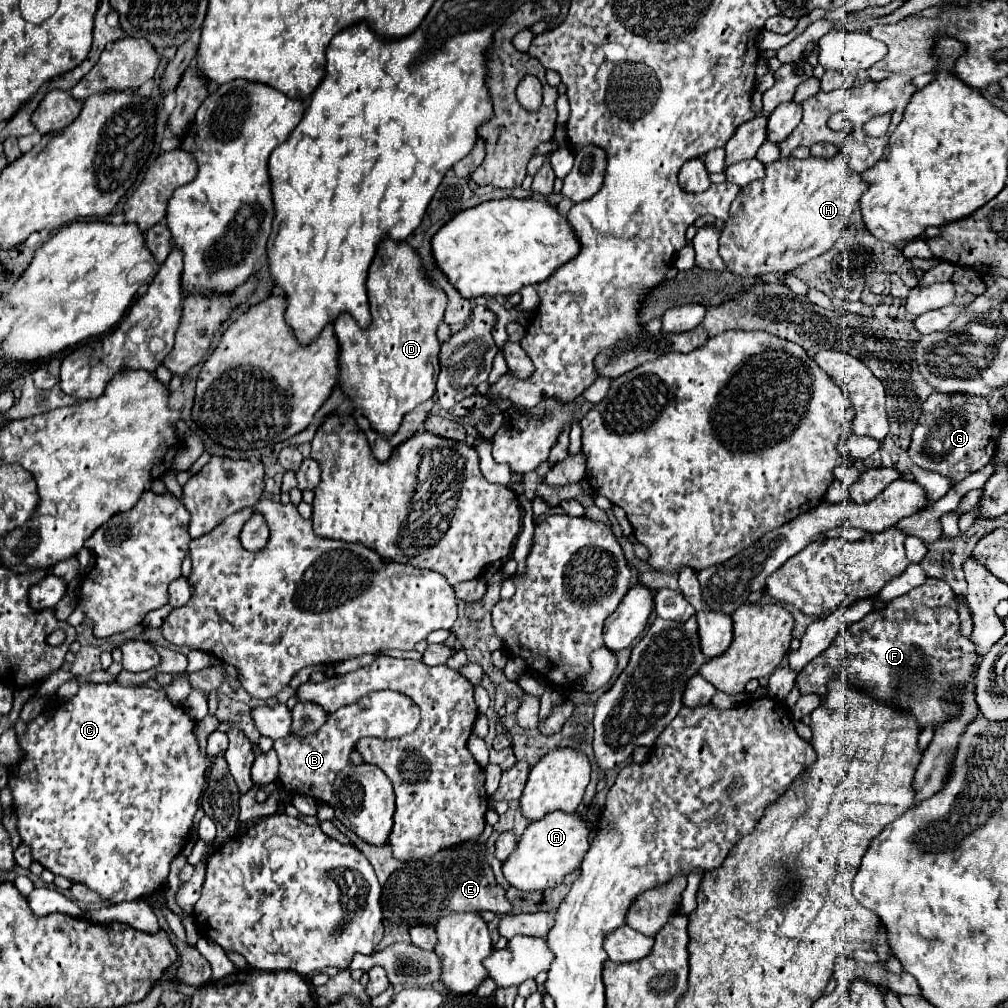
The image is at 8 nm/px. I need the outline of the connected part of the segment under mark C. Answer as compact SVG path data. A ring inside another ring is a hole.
M83 683L69 701L63 701L61 705L57 705L57 709L41 713L33 721L29 721L25 735L19 737L19 747L23 751L23 757L19 765L13 767L9 773L9 789L13 795L13 807L17 815L17 831L21 835L21 841L31 847L33 861L39 861L53 875L61 875L73 883L87 885L91 891L99 893L107 903L147 899L159 889L163 889L173 857L177 857L185 847L187 835L193 825L193 815L199 809L199 799L205 783L207 755L205 751L199 749L199 741L193 729L195 721L189 717L189 713L183 707L173 705L163 689L121 687L117 683L99 683L99 685Z

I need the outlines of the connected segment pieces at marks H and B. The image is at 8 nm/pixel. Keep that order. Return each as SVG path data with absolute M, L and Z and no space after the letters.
M843 153L835 157L779 159L765 167L763 179L739 191L719 237L719 255L735 275L789 273L833 247L865 189L863 177L851 171Z
M391 690L373 692L353 705L329 713L325 725L317 733L277 739L273 749L279 757L279 781L287 793L303 793L329 803L335 809L335 819L357 833L365 843L375 847L385 845L395 813L393 785L385 773L373 765L351 765L349 755L359 737L394 739L415 731L417 723L419 709L409 697Z

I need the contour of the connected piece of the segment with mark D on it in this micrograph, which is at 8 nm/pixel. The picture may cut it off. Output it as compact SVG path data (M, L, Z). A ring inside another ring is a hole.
M385 239L379 247L379 253L375 261L369 267L367 277L367 293L369 293L369 305L373 321L369 329L361 329L351 315L341 315L335 323L335 337L339 339L339 381L337 385L341 391L355 399L355 411L361 411L369 419L369 425L373 431L377 431L381 437L391 437L397 433L401 419L405 413L409 413L413 407L421 405L423 401L431 399L435 393L435 381L439 373L439 339L437 339L437 327L443 321L445 313L445 293L437 289L433 283L429 283L427 275L421 271L421 261L417 253L407 243L397 243Z

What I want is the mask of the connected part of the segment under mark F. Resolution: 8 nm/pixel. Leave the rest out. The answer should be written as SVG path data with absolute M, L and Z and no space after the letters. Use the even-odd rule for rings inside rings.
M927 579L921 587L889 601L885 609L867 613L857 623L847 623L825 651L803 667L795 687L801 695L815 693L823 701L827 683L837 673L845 673L865 693L893 701L903 713L913 715L921 729L937 729L959 715L959 693L969 683L975 663L977 647L959 629L955 593L945 581Z

